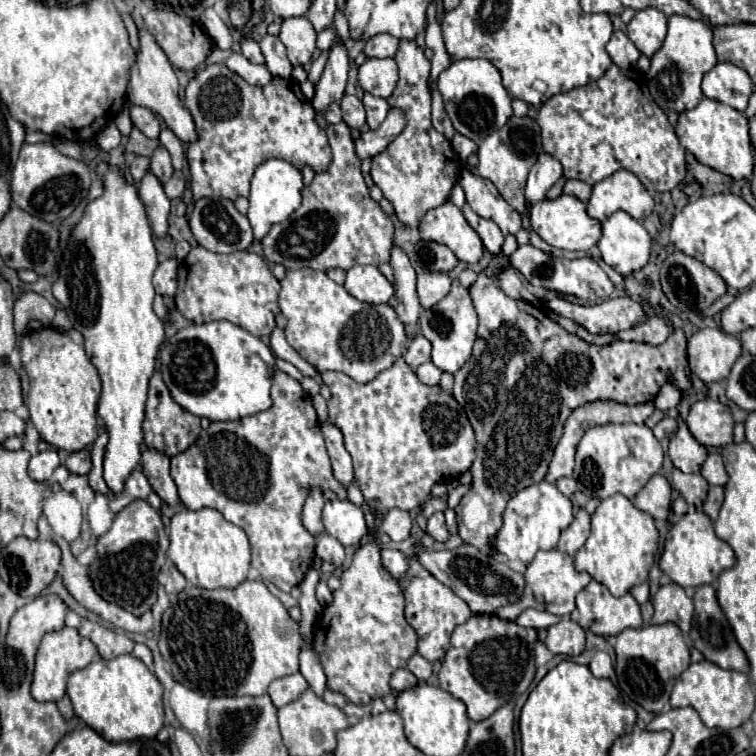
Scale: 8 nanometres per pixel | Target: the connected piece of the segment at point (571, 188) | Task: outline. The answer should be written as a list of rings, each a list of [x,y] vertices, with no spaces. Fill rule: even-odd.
[[[570,179],[570,181],[564,185],[564,193],[576,195],[578,199],[588,201],[590,195],[592,195],[592,185],[590,185],[590,183],[584,183],[584,181],[580,181],[580,179]]]

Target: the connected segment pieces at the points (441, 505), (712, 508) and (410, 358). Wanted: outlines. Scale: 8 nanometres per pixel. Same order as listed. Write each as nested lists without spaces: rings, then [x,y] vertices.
[[[432,497],[432,499],[428,499],[428,501],[422,505],[422,515],[424,515],[424,517],[430,517],[430,515],[434,515],[434,513],[438,513],[438,511],[444,511],[444,509],[446,509],[446,501],[440,499],[440,497]]]
[[[710,487],[708,491],[708,497],[704,501],[704,513],[716,521],[718,519],[718,511],[720,511],[720,505],[724,501],[724,489],[722,487]]]
[[[418,333],[418,335],[412,339],[412,343],[408,345],[408,349],[406,349],[406,353],[404,353],[404,359],[406,359],[406,363],[408,363],[412,369],[416,369],[418,365],[430,361],[430,343],[428,343],[428,339],[426,339],[422,333]]]

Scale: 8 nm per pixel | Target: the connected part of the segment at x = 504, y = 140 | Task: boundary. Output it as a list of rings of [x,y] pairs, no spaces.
[[[512,115],[504,127],[500,127],[492,135],[488,135],[478,147],[478,164],[476,166],[478,175],[484,177],[484,179],[490,179],[498,187],[500,195],[518,213],[524,213],[526,211],[524,185],[526,185],[526,177],[528,177],[530,167],[536,163],[536,159],[540,155],[540,149],[542,149],[542,143],[540,143],[540,127],[528,115],[526,117]]]

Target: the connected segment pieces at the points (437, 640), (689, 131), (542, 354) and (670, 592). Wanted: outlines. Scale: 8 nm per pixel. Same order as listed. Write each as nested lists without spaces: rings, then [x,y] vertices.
[[[432,575],[414,577],[408,583],[404,597],[406,597],[406,621],[412,625],[412,629],[418,635],[418,653],[428,661],[442,659],[450,647],[450,635],[454,627],[470,619],[472,615],[470,607],[450,587],[446,587]]]
[[[702,97],[702,101],[692,109],[692,111],[682,111],[678,115],[676,123],[676,135],[680,139],[680,145],[690,151],[700,163],[730,175],[732,179],[750,179],[752,169],[754,169],[754,149],[750,143],[750,133],[748,133],[748,119],[720,103],[708,97]]]
[[[484,273],[478,275],[476,283],[472,283],[468,291],[478,313],[478,337],[470,359],[454,375],[456,381],[452,395],[464,407],[476,431],[476,459],[470,467],[474,477],[472,489],[462,497],[460,505],[456,507],[456,515],[460,537],[466,543],[478,547],[482,553],[488,553],[496,531],[502,527],[502,513],[508,499],[520,489],[544,479],[550,457],[562,437],[562,425],[576,407],[598,399],[638,405],[654,401],[660,387],[666,383],[672,383],[676,389],[686,393],[692,389],[692,381],[684,371],[687,364],[687,338],[682,329],[681,337],[666,339],[666,349],[664,345],[654,347],[626,341],[614,341],[610,345],[596,347],[570,335],[534,305],[506,297]]]
[[[676,583],[662,585],[658,589],[658,593],[652,597],[652,605],[654,605],[652,623],[656,623],[656,625],[674,623],[684,633],[690,631],[694,603],[680,585],[676,585]]]

